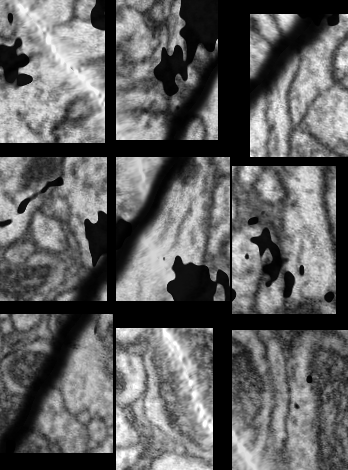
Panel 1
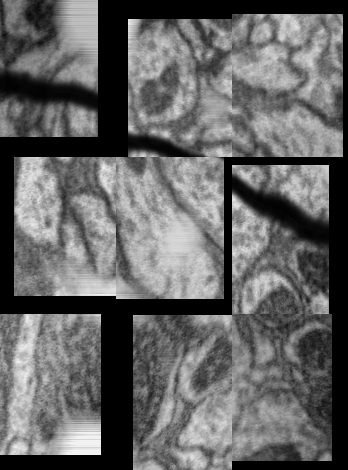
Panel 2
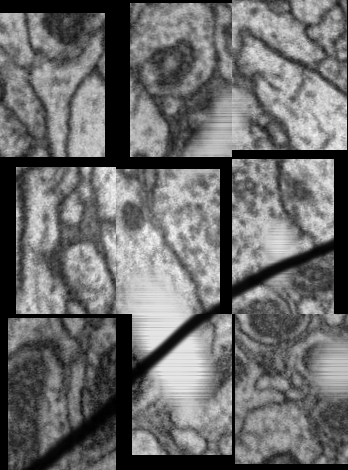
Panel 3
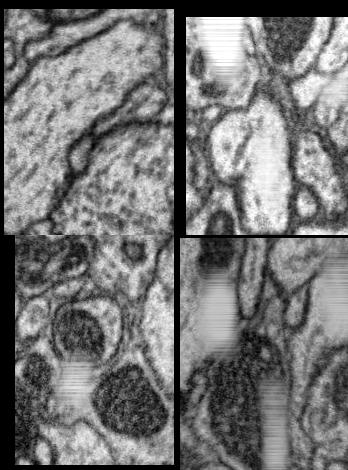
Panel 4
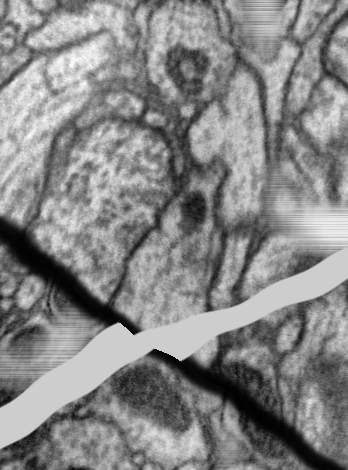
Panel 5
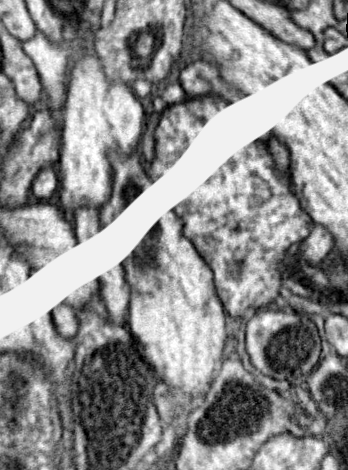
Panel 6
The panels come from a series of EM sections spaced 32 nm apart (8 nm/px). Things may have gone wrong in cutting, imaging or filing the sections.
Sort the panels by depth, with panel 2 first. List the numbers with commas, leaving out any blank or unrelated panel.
2, 1, 3, 5, 6, 4

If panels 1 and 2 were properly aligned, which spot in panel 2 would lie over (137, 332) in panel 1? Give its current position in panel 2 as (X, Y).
(193, 324)

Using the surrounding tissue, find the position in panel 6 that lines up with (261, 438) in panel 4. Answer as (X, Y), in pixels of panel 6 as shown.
(97, 448)

